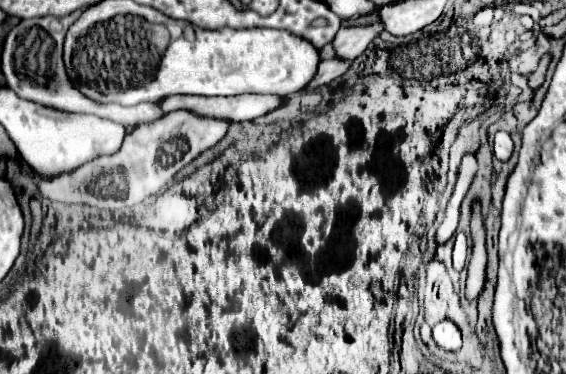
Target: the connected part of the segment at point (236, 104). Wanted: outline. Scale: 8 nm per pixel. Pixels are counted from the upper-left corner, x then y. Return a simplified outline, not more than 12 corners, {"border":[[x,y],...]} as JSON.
{"border":[[274,94],[168,96],[162,110],[244,122],[280,108]]}

